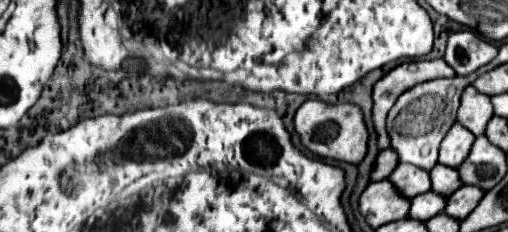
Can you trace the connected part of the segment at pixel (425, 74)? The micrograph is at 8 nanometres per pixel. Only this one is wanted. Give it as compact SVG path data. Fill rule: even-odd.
M436 58L436 60L404 62L394 70L390 70L382 80L378 80L372 94L374 98L372 118L374 128L378 132L378 146L380 148L390 146L390 136L386 132L386 116L402 92L414 88L420 82L428 82L434 78L452 78L452 76L456 76L456 72L442 58Z

